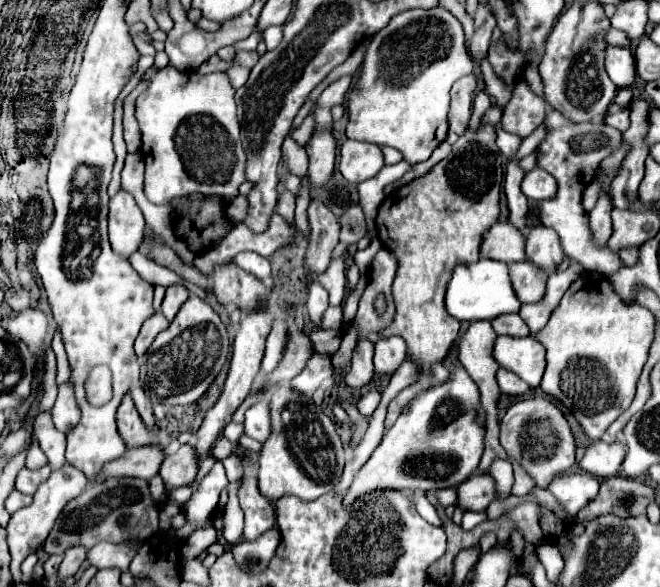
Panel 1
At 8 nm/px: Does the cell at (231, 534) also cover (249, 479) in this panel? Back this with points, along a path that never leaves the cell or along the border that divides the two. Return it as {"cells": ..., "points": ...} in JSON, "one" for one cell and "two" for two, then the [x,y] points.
{"cells":"two","points":[[239,480],[241,482],[241,486],[238,492],[238,496],[241,509],[243,510],[243,532],[241,537],[242,540]]}

